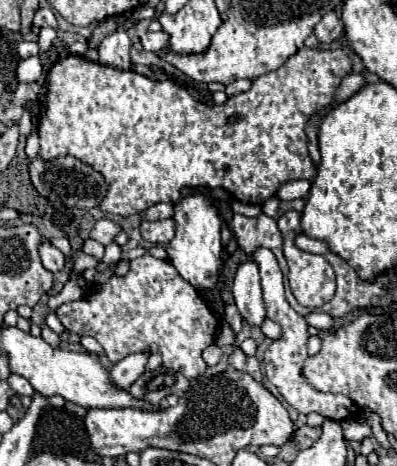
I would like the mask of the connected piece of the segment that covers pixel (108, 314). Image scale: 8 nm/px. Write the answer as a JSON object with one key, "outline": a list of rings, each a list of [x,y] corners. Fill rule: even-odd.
{"outline":[[[151,254],[131,260],[129,272],[123,278],[111,276],[109,282],[93,286],[89,294],[85,294],[81,300],[61,304],[57,308],[57,318],[67,330],[79,336],[81,334],[93,336],[103,346],[105,356],[111,362],[119,362],[131,352],[141,352],[141,350],[159,352],[163,356],[163,366],[181,372],[185,378],[195,378],[207,370],[201,352],[215,342],[215,334],[219,330],[219,320],[207,308],[199,292],[189,282],[181,280],[181,276],[177,276],[177,270],[167,260],[157,260]]]}

